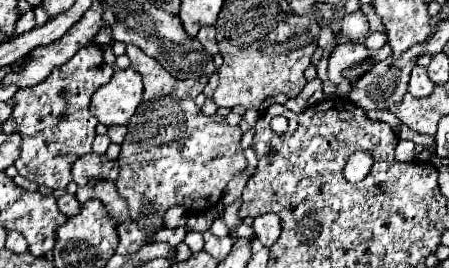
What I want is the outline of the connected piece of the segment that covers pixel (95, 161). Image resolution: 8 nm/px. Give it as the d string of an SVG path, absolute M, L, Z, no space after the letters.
M87 153L73 165L73 181L79 187L99 181L99 179L115 181L117 175L119 175L119 165L117 165L117 161L109 159L107 155Z

